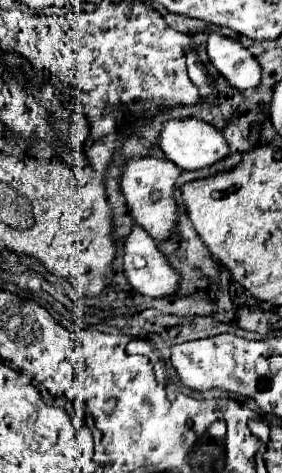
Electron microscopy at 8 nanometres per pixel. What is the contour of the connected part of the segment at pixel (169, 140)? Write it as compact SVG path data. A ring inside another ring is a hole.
M200 118L164 122L162 134L160 134L160 148L164 150L168 160L172 160L176 166L180 166L186 172L210 168L212 164L216 164L216 162L224 160L226 156L230 156L230 148L228 148L226 138L214 126L202 122Z

